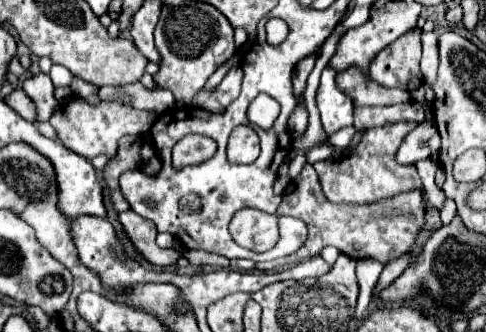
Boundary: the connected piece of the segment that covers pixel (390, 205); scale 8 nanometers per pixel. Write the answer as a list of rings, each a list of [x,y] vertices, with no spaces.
[[[307,163],[303,171],[287,185],[283,193],[283,203],[277,213],[299,217],[307,223],[309,237],[303,243],[303,249],[295,253],[297,257],[315,257],[323,247],[333,245],[353,259],[375,257],[383,263],[411,251],[415,237],[425,223],[423,191],[401,193],[393,199],[383,199],[369,205],[335,205],[325,199],[311,163]]]

